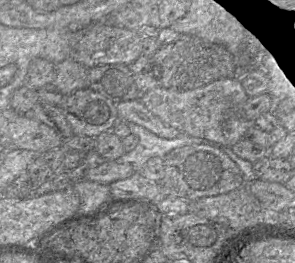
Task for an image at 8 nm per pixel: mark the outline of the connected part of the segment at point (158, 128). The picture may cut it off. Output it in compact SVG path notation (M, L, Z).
M138 99L116 105L118 119L137 124L163 139L178 138L179 134L160 122Z

